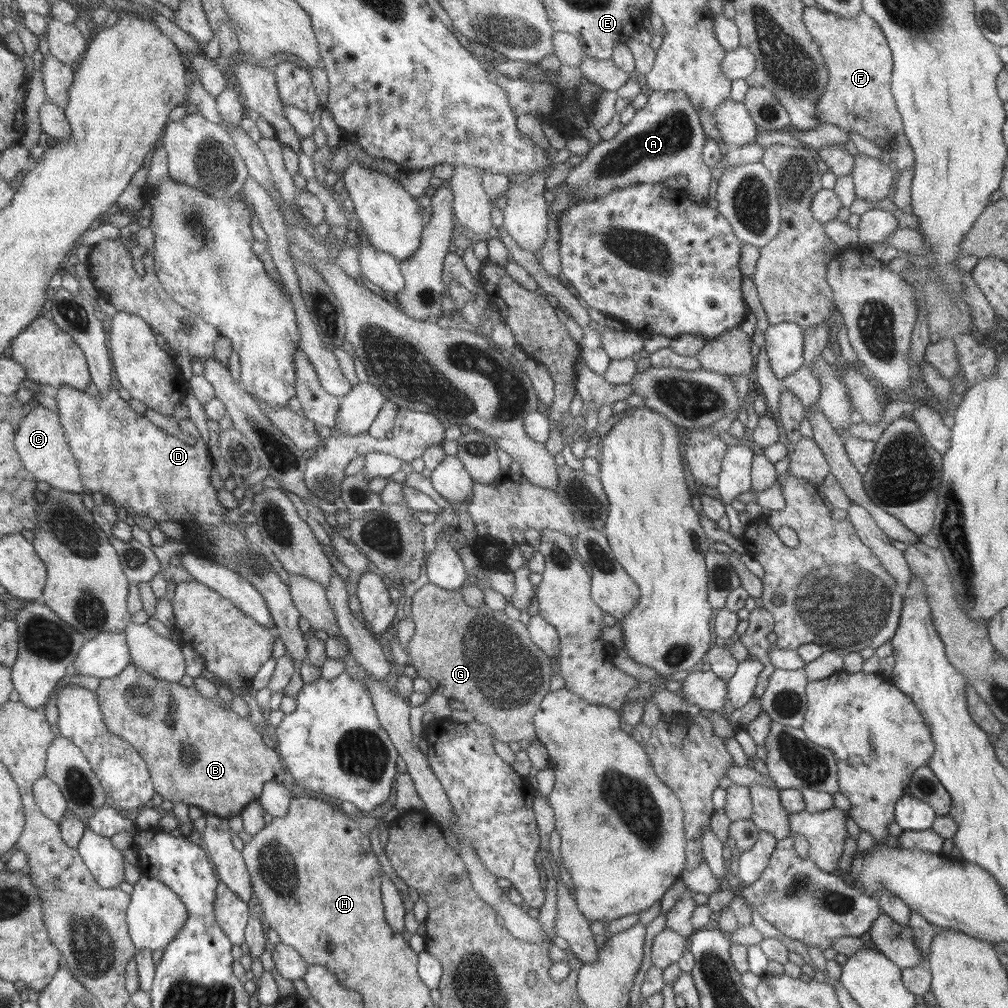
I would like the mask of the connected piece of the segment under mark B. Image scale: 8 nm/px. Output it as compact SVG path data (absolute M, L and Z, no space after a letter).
M129 664L117 677L101 679L100 685L95 693L99 700L100 713L102 713L108 730L110 730L112 734L119 736L122 740L125 740L128 744L131 744L146 761L147 769L153 782L153 789L162 796L163 800L170 800L172 803L184 802L189 806L196 806L196 808L202 809L203 812L208 815L216 815L220 818L229 819L232 816L239 815L242 809L247 804L250 804L250 802L258 800L262 794L265 782L272 781L282 783L285 779L284 773L286 769L284 768L281 756L276 749L268 747L264 741L262 741L262 735L254 729L255 724L246 718L241 718L231 709L225 710L224 708L220 708L211 698L202 696L194 685L186 687L179 682L162 680L161 678L156 678L148 674L148 672L138 668L135 664Z

